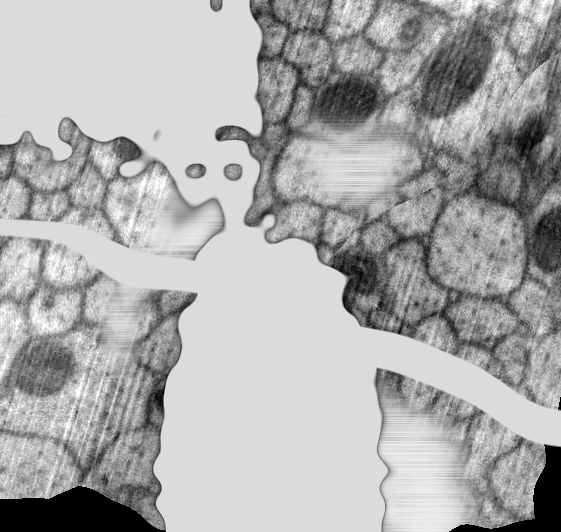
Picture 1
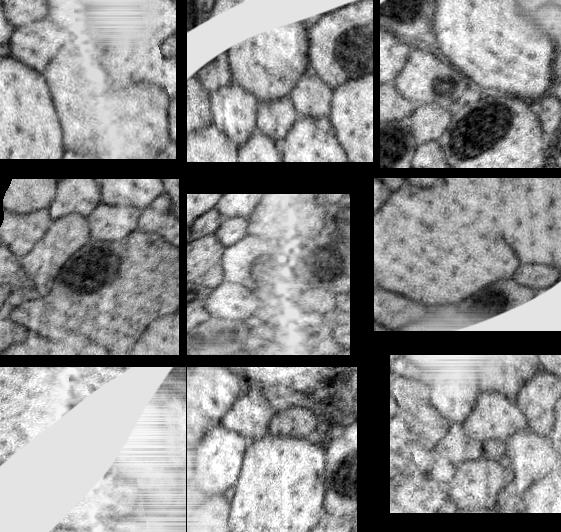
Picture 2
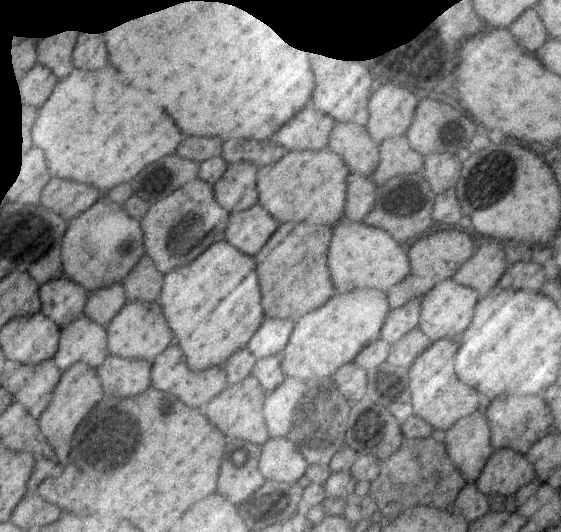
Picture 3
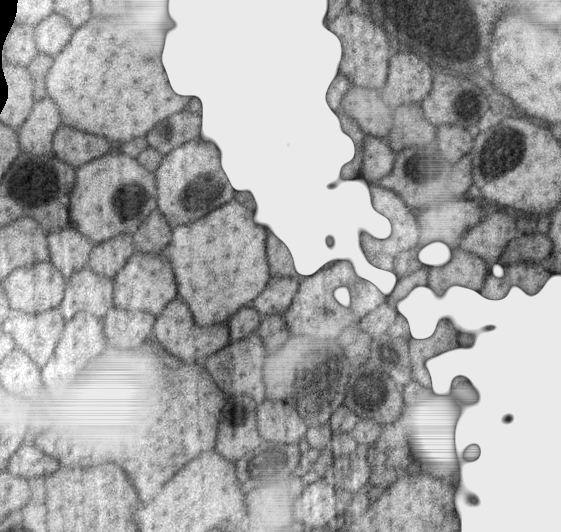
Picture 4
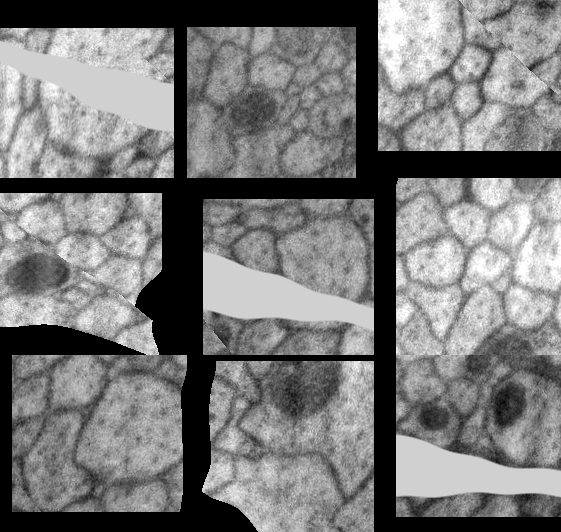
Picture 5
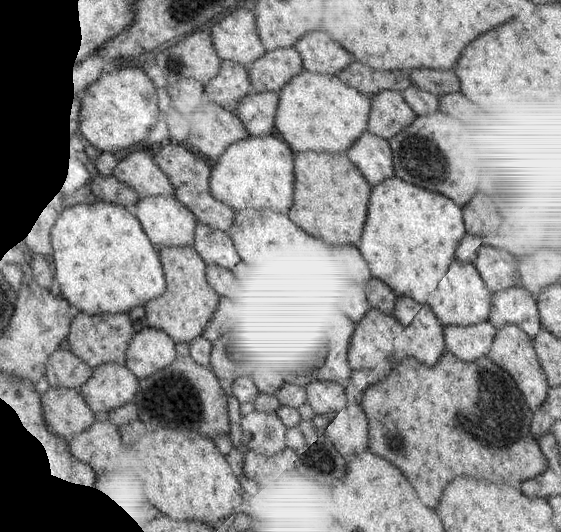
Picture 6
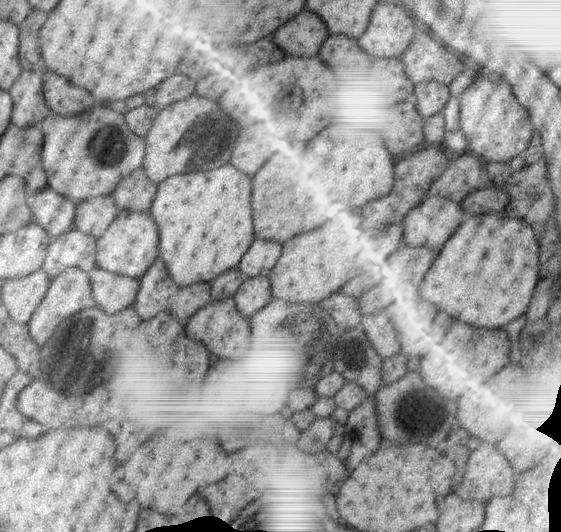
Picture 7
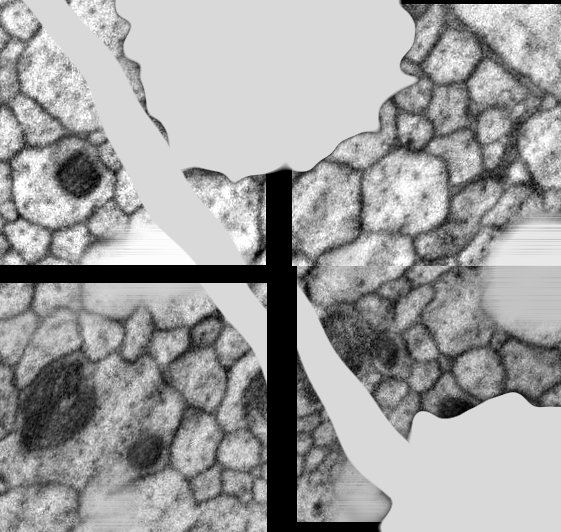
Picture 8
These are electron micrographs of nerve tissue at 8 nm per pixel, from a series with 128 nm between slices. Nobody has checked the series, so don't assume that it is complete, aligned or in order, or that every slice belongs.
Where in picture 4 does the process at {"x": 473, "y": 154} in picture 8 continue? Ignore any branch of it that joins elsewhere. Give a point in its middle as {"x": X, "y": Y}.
{"x": 420, "y": 175}

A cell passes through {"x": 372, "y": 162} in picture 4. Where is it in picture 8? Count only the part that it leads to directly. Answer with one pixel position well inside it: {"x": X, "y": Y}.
{"x": 414, "y": 132}

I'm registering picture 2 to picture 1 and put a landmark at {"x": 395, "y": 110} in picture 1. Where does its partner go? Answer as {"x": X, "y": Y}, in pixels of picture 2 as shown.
{"x": 422, "y": 156}

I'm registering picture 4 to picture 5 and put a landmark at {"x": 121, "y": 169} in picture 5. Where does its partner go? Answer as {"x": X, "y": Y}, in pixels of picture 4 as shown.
{"x": 135, "y": 152}

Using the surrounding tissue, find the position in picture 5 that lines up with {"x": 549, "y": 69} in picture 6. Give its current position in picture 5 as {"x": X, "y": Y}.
{"x": 98, "y": 46}

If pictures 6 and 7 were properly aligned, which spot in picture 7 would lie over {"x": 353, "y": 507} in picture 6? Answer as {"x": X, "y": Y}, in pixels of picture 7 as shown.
{"x": 201, "y": 472}

